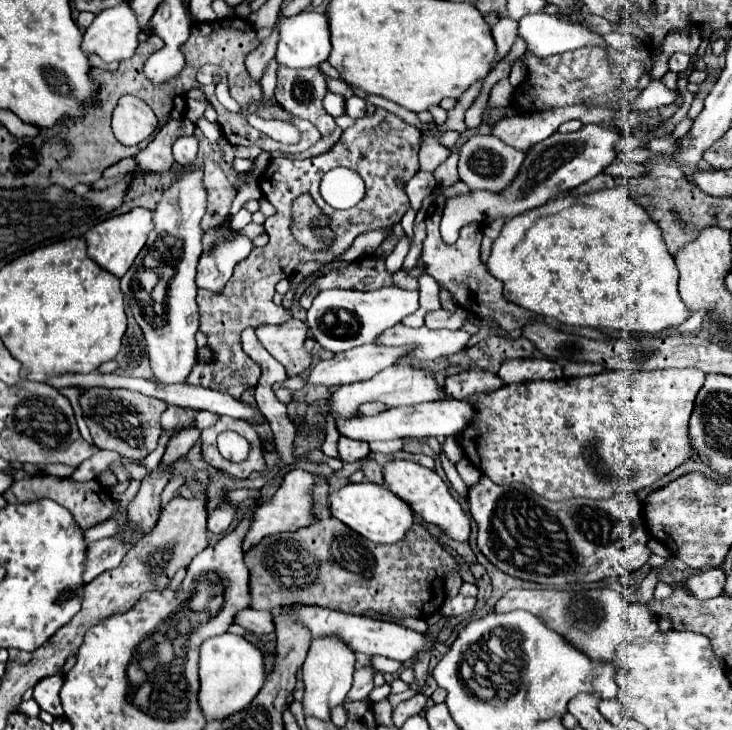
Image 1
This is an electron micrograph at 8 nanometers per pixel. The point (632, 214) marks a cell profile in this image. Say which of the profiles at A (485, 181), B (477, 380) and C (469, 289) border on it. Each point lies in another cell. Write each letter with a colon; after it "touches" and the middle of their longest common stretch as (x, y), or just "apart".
A: apart
B: apart
C: touches (505, 296)

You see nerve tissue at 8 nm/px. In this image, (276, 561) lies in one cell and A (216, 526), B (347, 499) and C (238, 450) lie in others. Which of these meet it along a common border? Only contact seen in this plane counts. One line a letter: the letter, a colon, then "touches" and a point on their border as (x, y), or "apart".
A: apart
B: touches (371, 540)
C: apart

